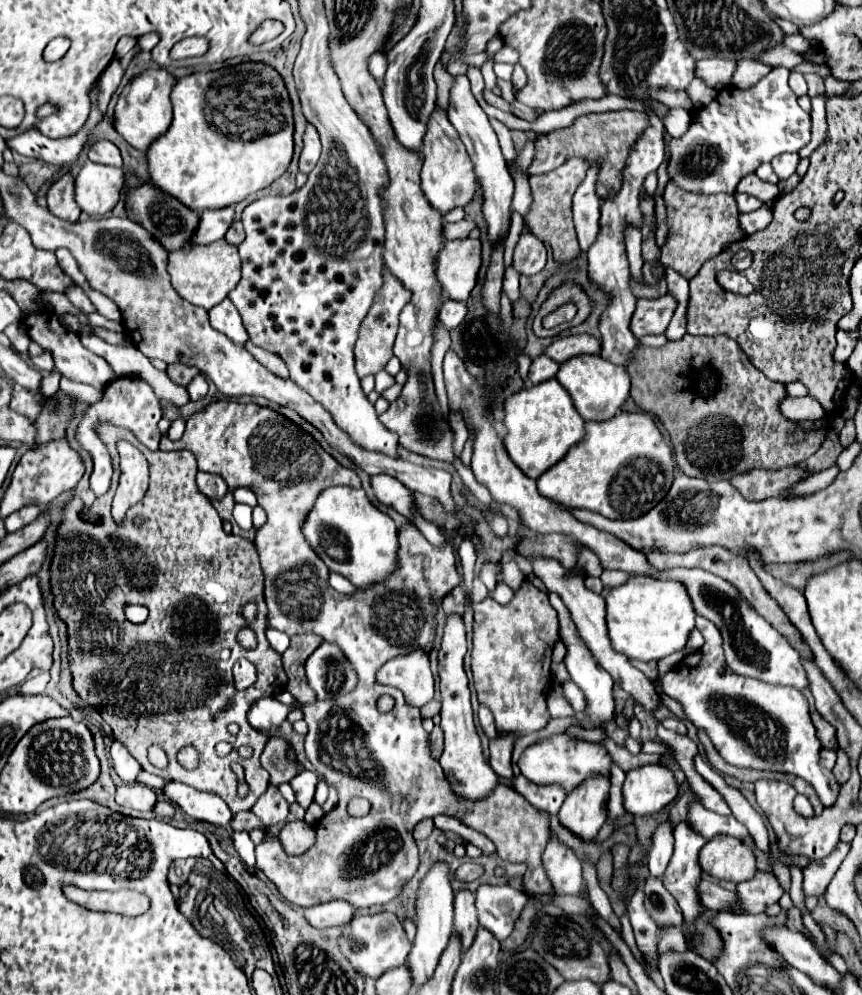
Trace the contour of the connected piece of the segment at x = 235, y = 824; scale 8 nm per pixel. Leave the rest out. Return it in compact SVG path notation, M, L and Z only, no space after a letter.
M240 812L240 814L234 814L232 820L230 820L230 826L234 832L238 830L252 830L252 828L262 828L260 820L252 814L252 812Z

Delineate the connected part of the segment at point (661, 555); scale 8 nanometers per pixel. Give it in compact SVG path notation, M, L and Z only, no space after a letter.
M708 546L708 548L696 548L696 550L690 550L686 554L668 554L668 552L658 552L658 550L652 550L646 554L650 564L658 570L664 570L664 568L676 568L676 566L686 566L686 568L702 568L706 572L712 572L724 580L728 580L730 584L734 584L740 594L744 598L748 598L748 602L752 604L752 608L762 614L762 618L766 618L794 648L796 652L800 654L800 658L814 658L810 646L806 646L806 642L800 638L800 632L796 628L792 628L792 622L788 622L788 616L784 614L784 610L780 608L780 604L776 604L776 600L770 598L770 594L764 590L764 586L760 586L760 580L756 578L756 574L752 574L752 568L748 566L748 560L738 556L738 554L732 554L730 550L726 548L720 548L720 546Z

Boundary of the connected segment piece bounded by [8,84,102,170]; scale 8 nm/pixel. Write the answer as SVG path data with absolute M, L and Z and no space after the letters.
M94 84L92 92L90 92L92 112L90 112L88 124L78 134L68 136L68 138L60 138L60 140L50 140L38 128L32 126L32 128L8 138L8 148L22 154L22 156L38 158L38 160L42 160L46 164L52 164L58 170L64 170L64 168L70 168L72 164L76 164L78 154L82 152L84 144L88 142L92 126L102 120L102 114L96 108L96 88L98 88L98 84Z

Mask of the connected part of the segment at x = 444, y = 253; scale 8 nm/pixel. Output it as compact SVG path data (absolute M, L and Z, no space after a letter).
M464 238L444 242L444 248L436 256L436 280L442 288L442 296L452 298L456 302L466 302L476 284L478 268L480 268L480 240Z

